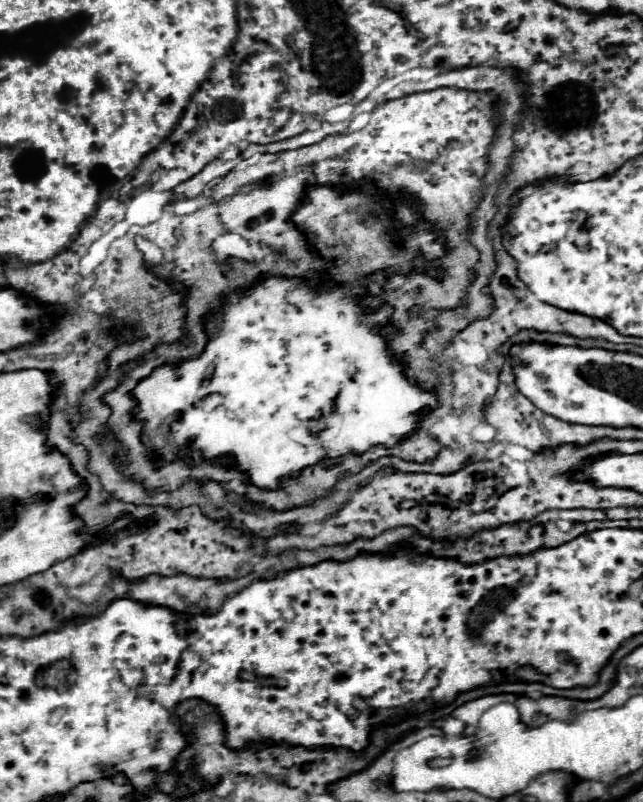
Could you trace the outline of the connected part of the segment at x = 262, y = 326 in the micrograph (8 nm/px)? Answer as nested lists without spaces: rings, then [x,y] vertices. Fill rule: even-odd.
[[[270,277],[266,283],[256,285],[256,289],[250,289],[246,299],[240,299],[240,305],[236,305],[236,313],[232,317],[226,317],[226,329],[222,331],[214,331],[210,335],[210,341],[204,349],[204,353],[196,359],[196,361],[186,361],[180,367],[168,365],[168,367],[160,367],[156,369],[150,377],[142,379],[138,383],[138,387],[134,389],[134,395],[140,399],[140,419],[146,423],[142,441],[148,451],[162,461],[172,461],[177,453],[178,447],[182,445],[190,445],[192,447],[192,455],[196,459],[200,457],[216,457],[220,453],[230,453],[236,457],[236,465],[240,471],[248,471],[252,477],[252,483],[264,489],[276,489],[280,477],[284,475],[294,475],[298,473],[302,467],[312,465],[316,461],[320,461],[326,455],[332,457],[340,457],[348,451],[356,451],[362,453],[364,449],[368,449],[370,445],[386,445],[392,447],[396,445],[404,435],[410,435],[412,431],[416,431],[416,411],[424,409],[424,405],[428,401],[432,401],[432,405],[436,405],[436,395],[434,393],[426,393],[420,391],[420,387],[414,387],[408,383],[408,379],[402,375],[402,367],[398,367],[388,349],[386,349],[386,341],[378,335],[370,335],[370,329],[382,321],[388,321],[390,317],[390,307],[380,309],[376,315],[366,315],[362,317],[358,313],[358,309],[354,307],[354,301],[350,301],[350,287],[348,285],[336,285],[332,291],[322,291],[322,293],[314,293],[312,289],[304,287],[298,279],[282,279],[282,277]],[[288,432],[295,432],[294,440],[303,441],[296,443],[290,439]]]

